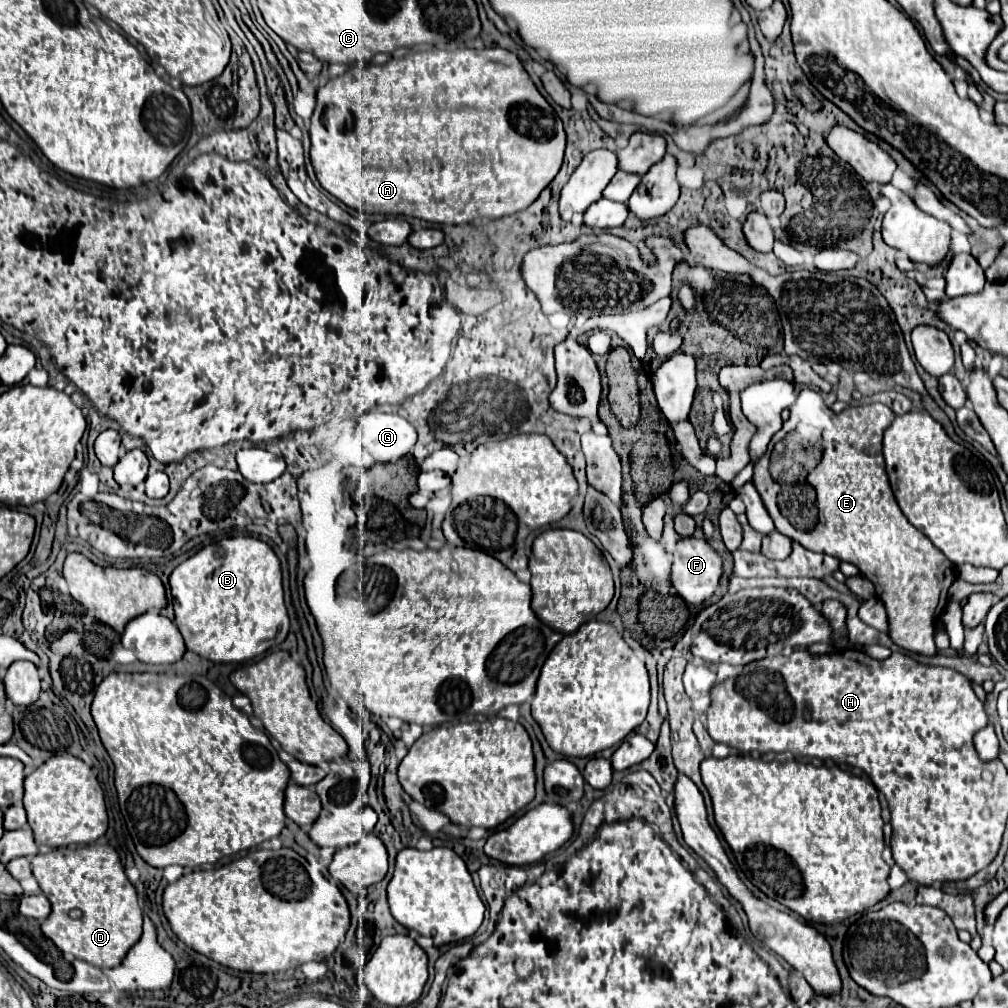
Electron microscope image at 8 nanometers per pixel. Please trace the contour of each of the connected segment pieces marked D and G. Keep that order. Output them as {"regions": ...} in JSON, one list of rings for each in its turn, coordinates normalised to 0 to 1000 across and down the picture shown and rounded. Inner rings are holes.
{"regions":[[[[72,836],[66,840],[38,838],[38,847],[47,848],[35,848],[31,860],[41,884],[51,896],[51,908],[41,918],[45,930],[49,930],[59,943],[106,961],[116,959],[126,943],[138,934],[142,906],[116,844],[110,838],[89,837],[93,836]],[[70,902],[78,902],[80,910],[70,912]]],[[[366,408],[356,414],[354,434],[374,459],[394,457],[404,451],[414,438],[414,430],[406,418],[376,408]]]]}

